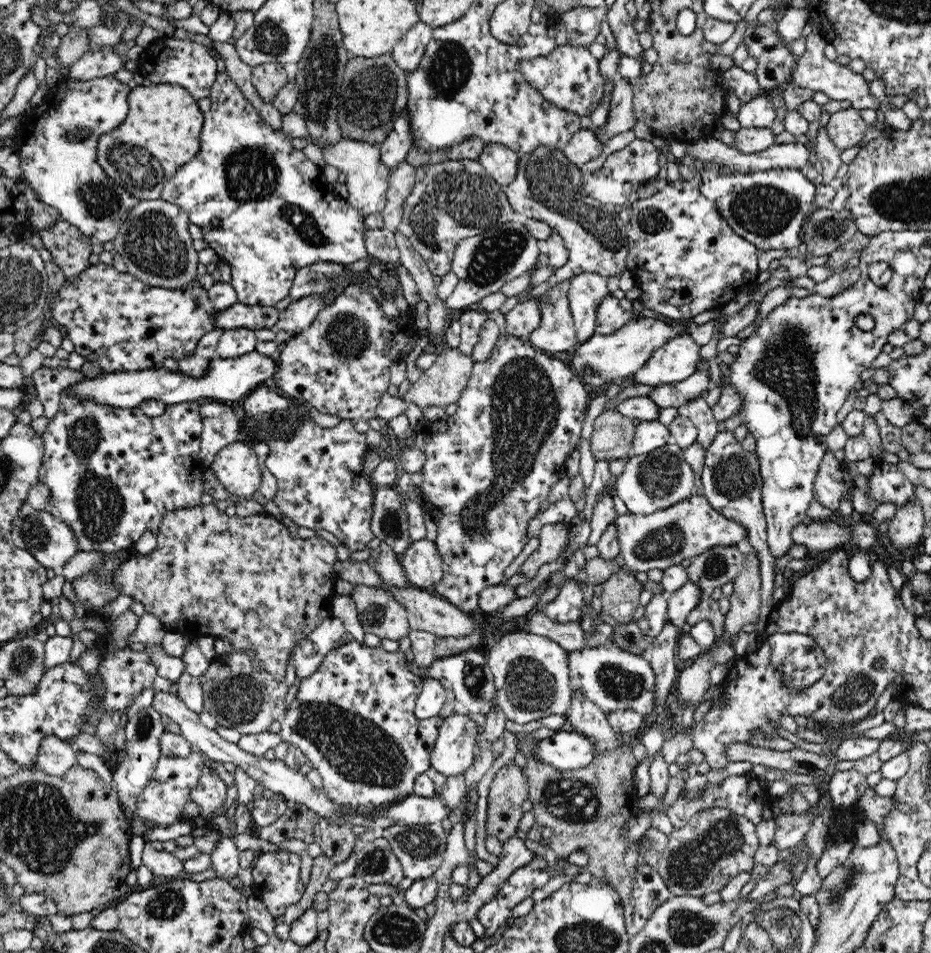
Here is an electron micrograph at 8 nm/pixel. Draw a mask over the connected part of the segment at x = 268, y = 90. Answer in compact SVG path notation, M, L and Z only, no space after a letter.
M266 63L252 67L251 81L256 98L270 104L278 91L288 82L288 74L280 63Z

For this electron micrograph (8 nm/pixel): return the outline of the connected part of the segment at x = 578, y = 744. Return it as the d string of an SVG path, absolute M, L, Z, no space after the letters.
M570 728L542 739L535 754L542 762L560 770L585 768L598 756L595 744L586 735Z

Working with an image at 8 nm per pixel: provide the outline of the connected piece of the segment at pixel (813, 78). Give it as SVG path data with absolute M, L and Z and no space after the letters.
M814 26L811 33L805 37L805 50L797 59L797 63L791 78L798 86L810 88L816 92L824 92L832 100L848 100L851 106L860 111L863 108L878 110L880 108L880 100L878 100L870 90L870 82L862 73L856 73L848 67L848 65L840 65L836 61L830 61L824 54L825 40L820 34L819 28Z

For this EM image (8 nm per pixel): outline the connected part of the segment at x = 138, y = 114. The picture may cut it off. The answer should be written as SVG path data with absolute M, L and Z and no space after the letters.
M164 83L131 87L126 98L127 118L121 125L99 137L96 146L96 162L112 181L122 185L130 195L139 200L160 199L166 182L176 174L182 164L190 162L198 152L203 114L196 102L197 100L180 85Z

